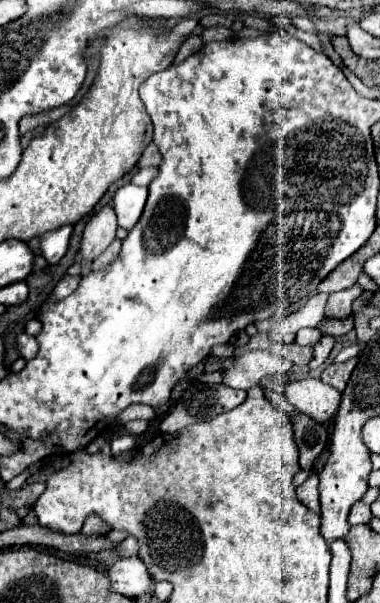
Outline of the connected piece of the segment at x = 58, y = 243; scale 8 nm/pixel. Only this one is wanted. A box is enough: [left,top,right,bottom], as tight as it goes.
[40,226,72,264]

